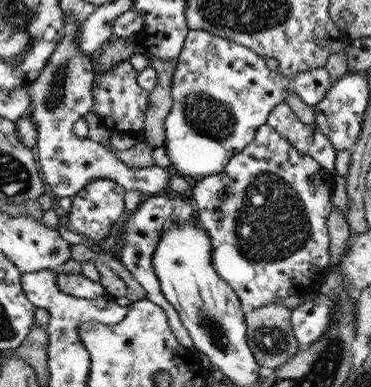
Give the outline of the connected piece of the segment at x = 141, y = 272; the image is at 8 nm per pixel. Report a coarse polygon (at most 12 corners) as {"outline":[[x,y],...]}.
{"outline":[[165,194],[124,212],[109,247],[165,311],[184,347],[196,352],[177,311],[161,293],[153,252],[173,209]]}

